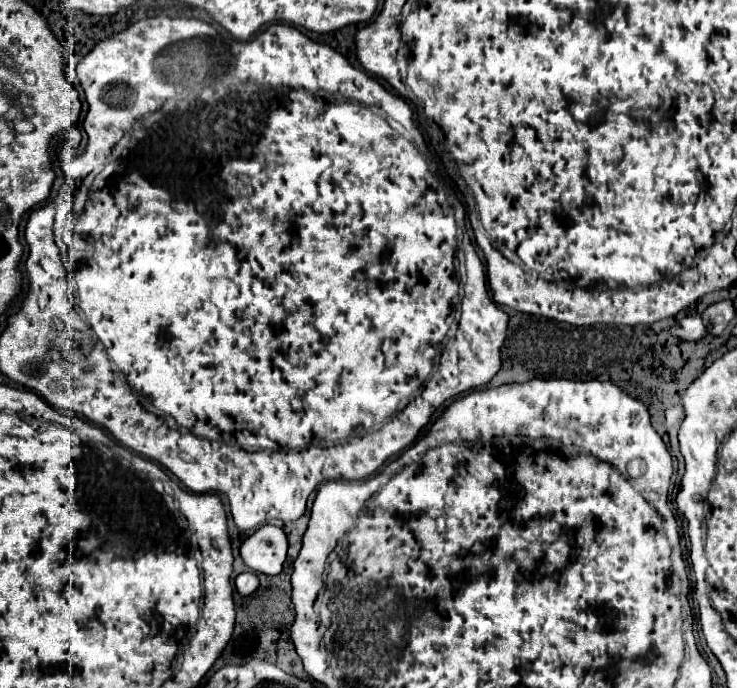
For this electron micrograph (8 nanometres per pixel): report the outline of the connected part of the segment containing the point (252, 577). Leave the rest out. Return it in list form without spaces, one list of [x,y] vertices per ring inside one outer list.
[[[243,572],[235,578],[235,588],[241,596],[249,596],[253,594],[257,588],[259,588],[259,580],[257,580],[257,574],[253,572]]]

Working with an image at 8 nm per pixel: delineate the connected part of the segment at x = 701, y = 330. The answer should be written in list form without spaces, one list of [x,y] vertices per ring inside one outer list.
[[[685,316],[675,328],[669,328],[669,334],[679,340],[699,340],[705,336],[705,324],[699,316]]]

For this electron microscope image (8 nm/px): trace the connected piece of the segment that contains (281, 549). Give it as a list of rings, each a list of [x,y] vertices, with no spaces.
[[[265,524],[241,544],[241,558],[255,572],[269,576],[279,574],[285,562],[285,542],[285,532],[281,528]]]

